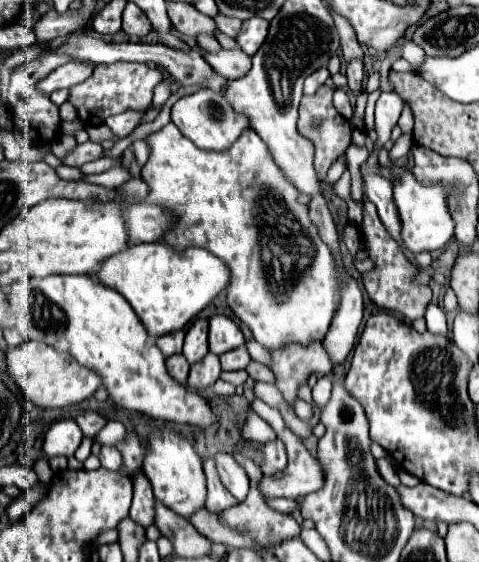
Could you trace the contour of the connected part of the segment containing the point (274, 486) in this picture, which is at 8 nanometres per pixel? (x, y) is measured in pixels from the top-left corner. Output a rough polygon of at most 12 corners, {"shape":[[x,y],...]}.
{"shape":[[252,400],[288,450],[288,466],[262,478],[266,498],[302,500],[324,484],[320,462],[286,428],[280,412]]}

